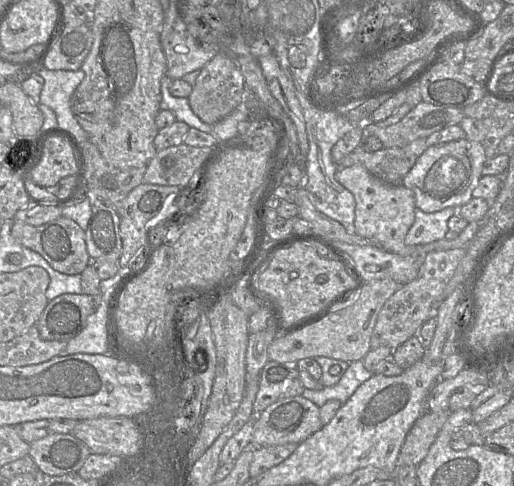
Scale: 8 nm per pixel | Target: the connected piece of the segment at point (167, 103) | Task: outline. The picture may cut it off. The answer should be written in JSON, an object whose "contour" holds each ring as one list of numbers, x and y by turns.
{"contour":[[168,76,161,80,161,110,170,110,174,113,176,121,183,121,192,128,199,129,205,133,213,133,212,125,203,122,191,109,186,97,174,97,170,93,170,85,173,82]]}

